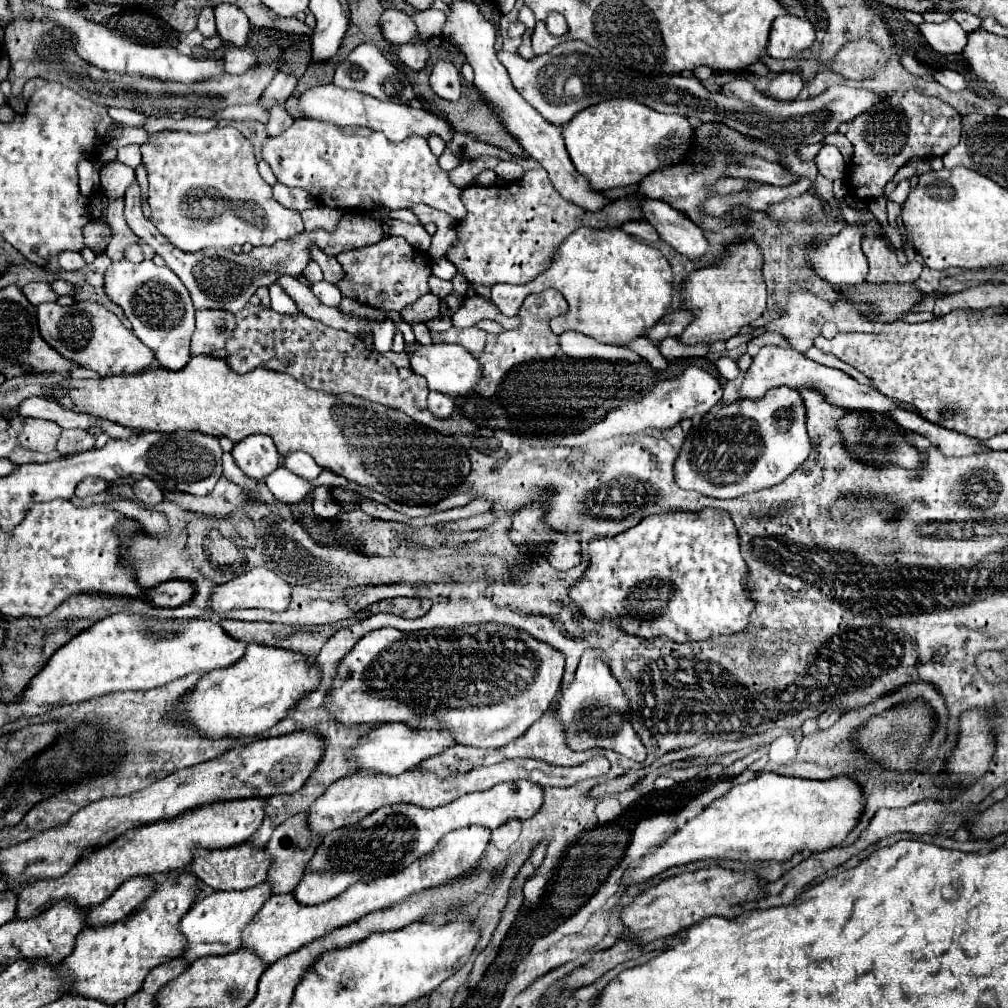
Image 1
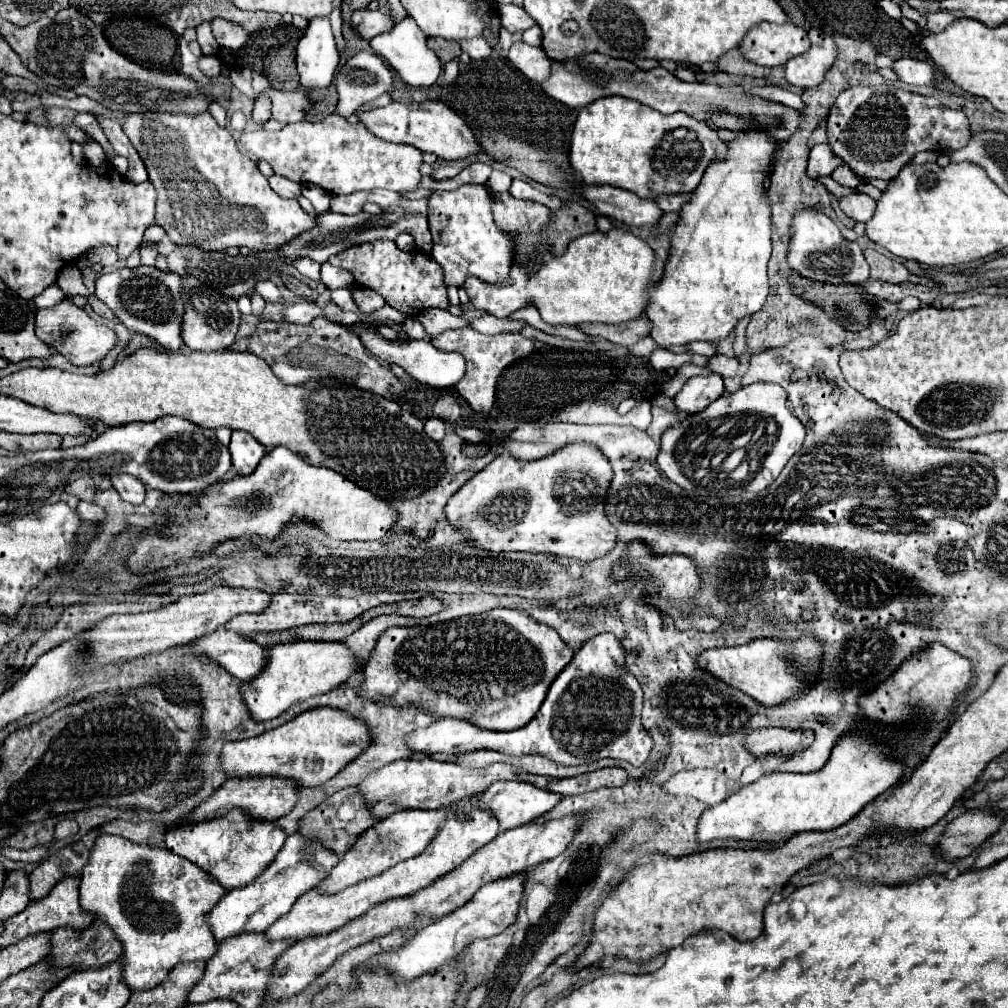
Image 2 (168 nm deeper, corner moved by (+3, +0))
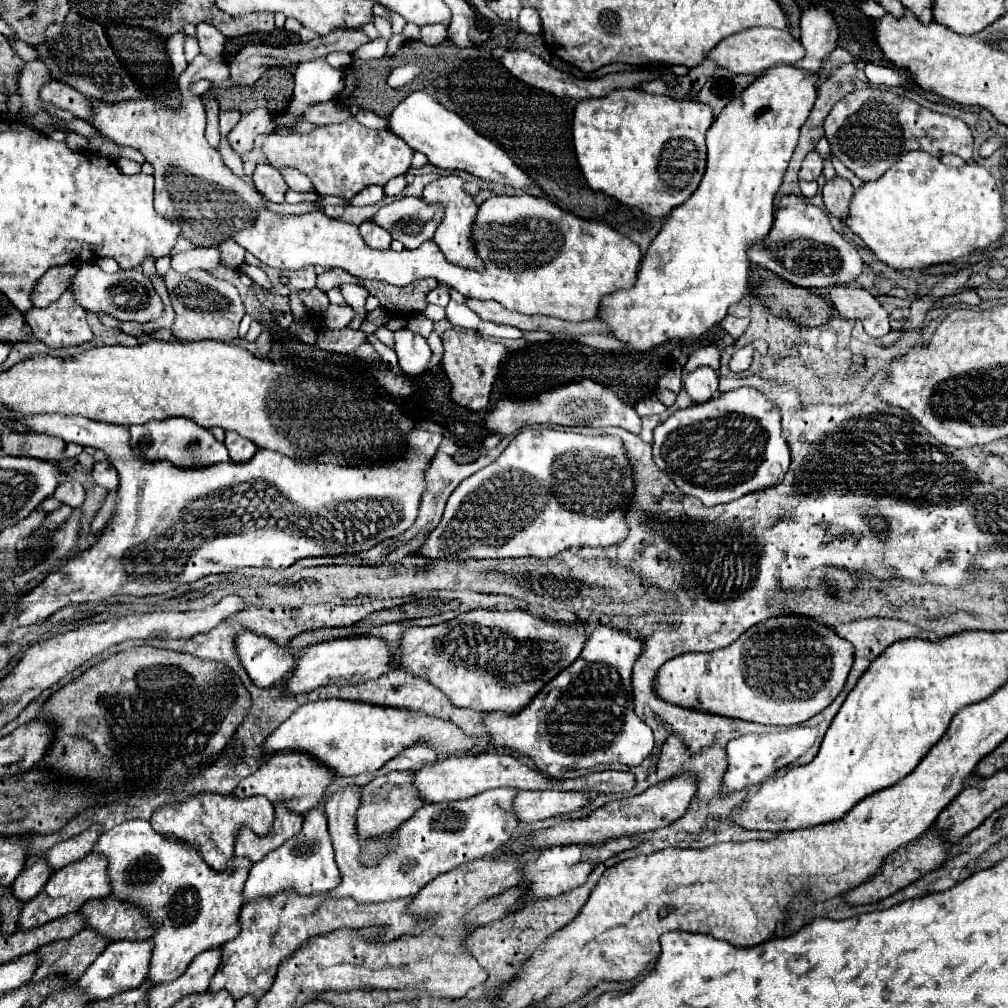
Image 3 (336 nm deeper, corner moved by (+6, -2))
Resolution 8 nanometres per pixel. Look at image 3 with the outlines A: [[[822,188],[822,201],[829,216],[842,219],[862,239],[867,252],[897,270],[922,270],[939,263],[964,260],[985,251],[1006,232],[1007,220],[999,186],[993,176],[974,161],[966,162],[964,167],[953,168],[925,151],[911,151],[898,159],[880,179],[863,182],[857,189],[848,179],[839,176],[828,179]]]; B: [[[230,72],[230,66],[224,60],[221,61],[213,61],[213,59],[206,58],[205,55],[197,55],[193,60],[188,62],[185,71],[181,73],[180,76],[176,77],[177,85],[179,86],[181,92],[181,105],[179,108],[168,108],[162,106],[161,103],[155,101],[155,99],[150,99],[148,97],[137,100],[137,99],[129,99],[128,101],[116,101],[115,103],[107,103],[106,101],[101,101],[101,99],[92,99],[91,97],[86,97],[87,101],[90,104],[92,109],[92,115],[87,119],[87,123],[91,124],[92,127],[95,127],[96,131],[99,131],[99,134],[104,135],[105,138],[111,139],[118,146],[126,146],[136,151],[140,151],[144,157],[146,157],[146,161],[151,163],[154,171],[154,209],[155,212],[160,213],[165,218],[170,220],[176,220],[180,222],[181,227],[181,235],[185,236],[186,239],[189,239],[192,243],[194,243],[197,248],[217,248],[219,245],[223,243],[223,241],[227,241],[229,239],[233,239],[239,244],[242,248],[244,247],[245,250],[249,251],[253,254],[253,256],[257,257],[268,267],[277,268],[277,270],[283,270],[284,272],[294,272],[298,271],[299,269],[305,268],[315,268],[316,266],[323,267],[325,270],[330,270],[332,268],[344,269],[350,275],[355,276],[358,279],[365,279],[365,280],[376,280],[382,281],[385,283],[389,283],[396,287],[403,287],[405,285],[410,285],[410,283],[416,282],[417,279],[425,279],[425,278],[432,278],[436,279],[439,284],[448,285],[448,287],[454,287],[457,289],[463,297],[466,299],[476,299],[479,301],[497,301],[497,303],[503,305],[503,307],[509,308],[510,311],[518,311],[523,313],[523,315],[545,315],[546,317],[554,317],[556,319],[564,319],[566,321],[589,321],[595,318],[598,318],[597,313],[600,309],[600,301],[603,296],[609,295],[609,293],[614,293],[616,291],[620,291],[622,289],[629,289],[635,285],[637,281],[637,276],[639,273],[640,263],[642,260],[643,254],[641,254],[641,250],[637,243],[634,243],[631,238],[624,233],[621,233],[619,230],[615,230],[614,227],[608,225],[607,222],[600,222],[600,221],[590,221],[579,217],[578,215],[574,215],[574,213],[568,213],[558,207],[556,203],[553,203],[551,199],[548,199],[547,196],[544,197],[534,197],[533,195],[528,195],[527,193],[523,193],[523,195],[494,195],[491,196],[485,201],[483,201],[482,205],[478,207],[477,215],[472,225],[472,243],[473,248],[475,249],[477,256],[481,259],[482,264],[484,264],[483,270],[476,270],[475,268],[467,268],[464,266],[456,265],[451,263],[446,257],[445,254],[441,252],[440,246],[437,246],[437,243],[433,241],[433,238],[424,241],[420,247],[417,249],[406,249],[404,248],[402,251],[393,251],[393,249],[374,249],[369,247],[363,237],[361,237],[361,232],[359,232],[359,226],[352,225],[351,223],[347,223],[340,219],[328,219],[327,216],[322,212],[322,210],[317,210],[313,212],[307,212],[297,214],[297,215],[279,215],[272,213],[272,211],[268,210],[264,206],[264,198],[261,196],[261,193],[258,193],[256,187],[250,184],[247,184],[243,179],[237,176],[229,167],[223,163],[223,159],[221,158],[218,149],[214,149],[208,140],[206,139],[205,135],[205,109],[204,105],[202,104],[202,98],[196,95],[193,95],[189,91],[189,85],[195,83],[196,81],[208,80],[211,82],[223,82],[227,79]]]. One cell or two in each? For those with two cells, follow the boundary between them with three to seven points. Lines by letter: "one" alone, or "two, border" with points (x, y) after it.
A: two, border (854, 189), (848, 202), (844, 219)
B: one

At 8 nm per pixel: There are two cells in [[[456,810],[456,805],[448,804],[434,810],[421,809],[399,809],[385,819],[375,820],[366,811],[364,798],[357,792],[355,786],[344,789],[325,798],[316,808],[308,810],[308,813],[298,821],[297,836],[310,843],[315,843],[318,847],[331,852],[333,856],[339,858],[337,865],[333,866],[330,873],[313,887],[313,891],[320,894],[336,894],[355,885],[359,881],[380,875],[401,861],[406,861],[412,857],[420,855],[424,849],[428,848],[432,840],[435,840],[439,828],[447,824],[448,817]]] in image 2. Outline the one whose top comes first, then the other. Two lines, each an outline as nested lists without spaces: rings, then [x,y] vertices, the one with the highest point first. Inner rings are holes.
[[[355,786],[344,789],[325,798],[316,808],[308,810],[308,813],[298,821],[297,836],[318,847],[331,852],[336,858],[344,856],[344,852],[353,845],[360,832],[369,826],[376,825],[377,820],[366,811],[364,798],[357,792]]]
[[[448,804],[434,810],[399,809],[385,819],[379,819],[376,825],[360,832],[353,845],[339,858],[330,873],[313,887],[320,894],[336,894],[355,885],[359,881],[380,875],[401,861],[420,855],[435,840],[439,828],[447,824],[448,817],[456,810],[456,805]]]

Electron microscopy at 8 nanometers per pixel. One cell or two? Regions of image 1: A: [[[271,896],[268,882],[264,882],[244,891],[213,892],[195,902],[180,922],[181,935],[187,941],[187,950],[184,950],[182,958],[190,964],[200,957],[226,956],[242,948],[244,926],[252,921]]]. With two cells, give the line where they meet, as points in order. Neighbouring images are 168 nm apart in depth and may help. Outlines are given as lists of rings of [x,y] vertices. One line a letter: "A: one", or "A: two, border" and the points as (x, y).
A: one

